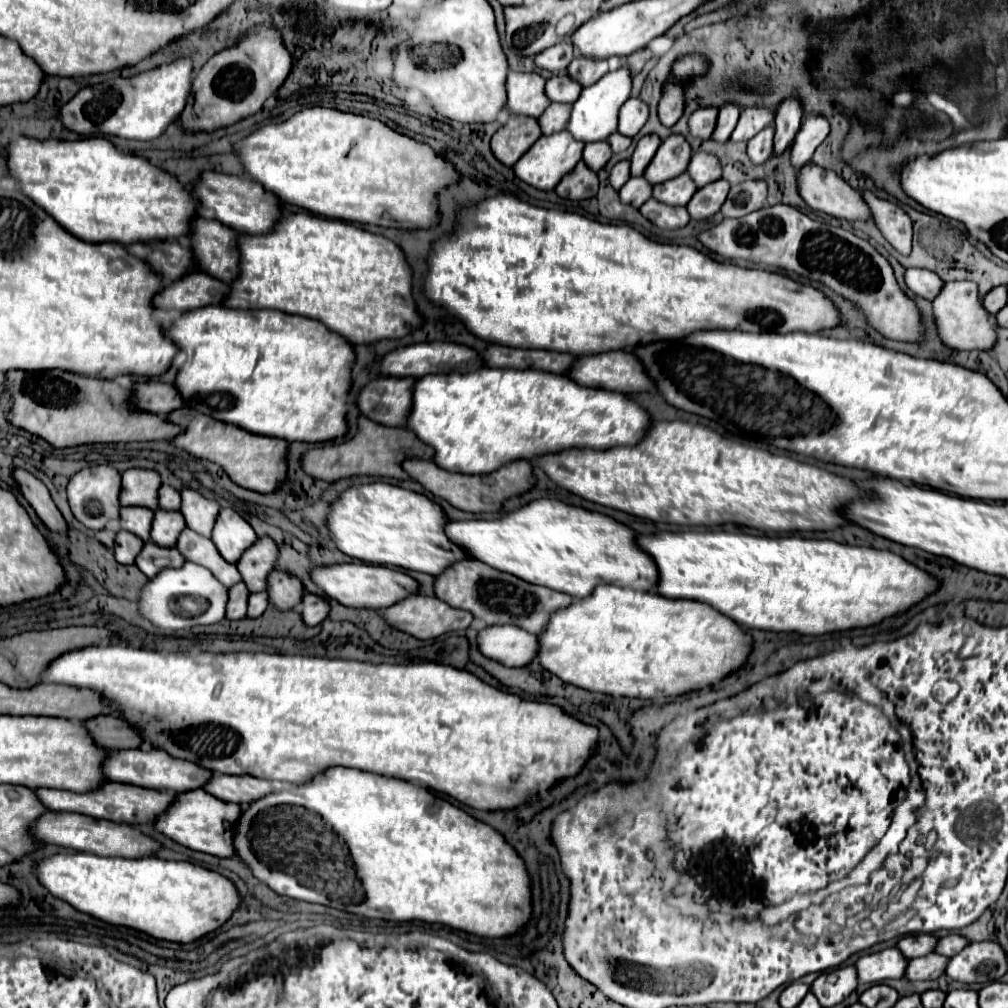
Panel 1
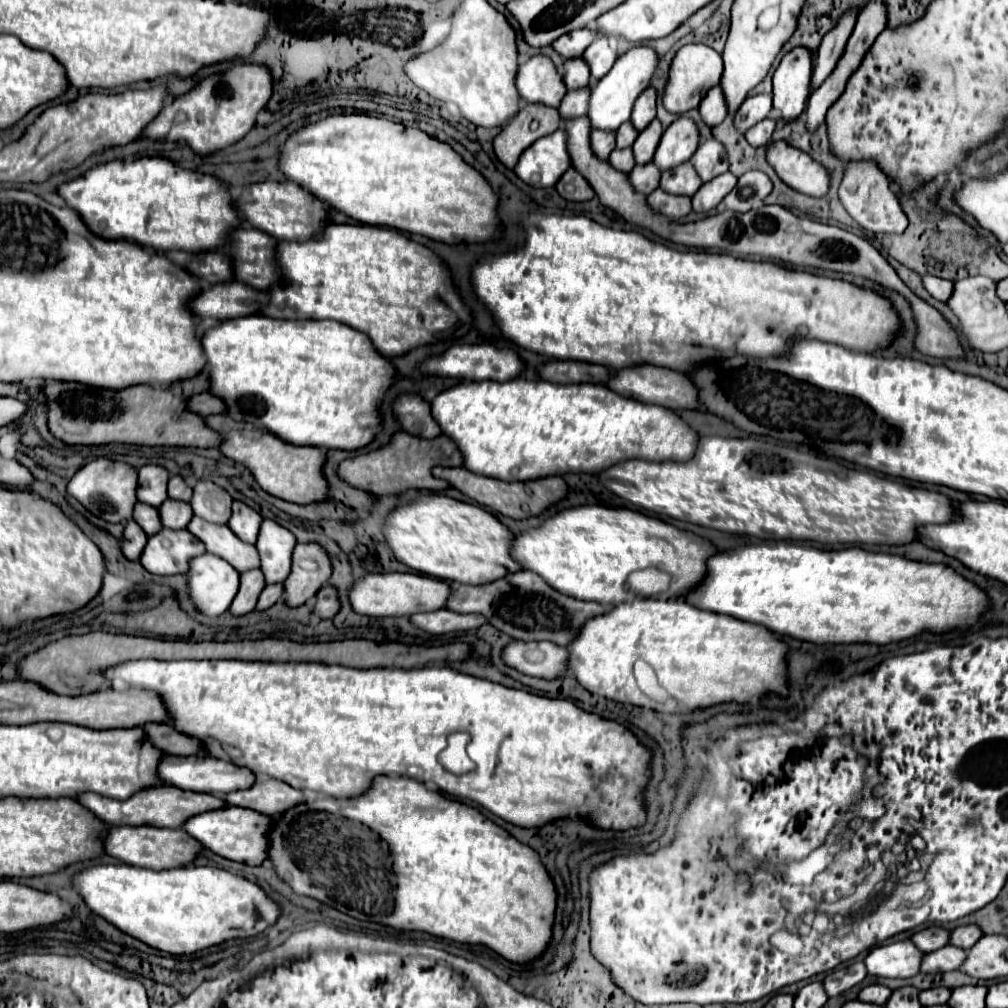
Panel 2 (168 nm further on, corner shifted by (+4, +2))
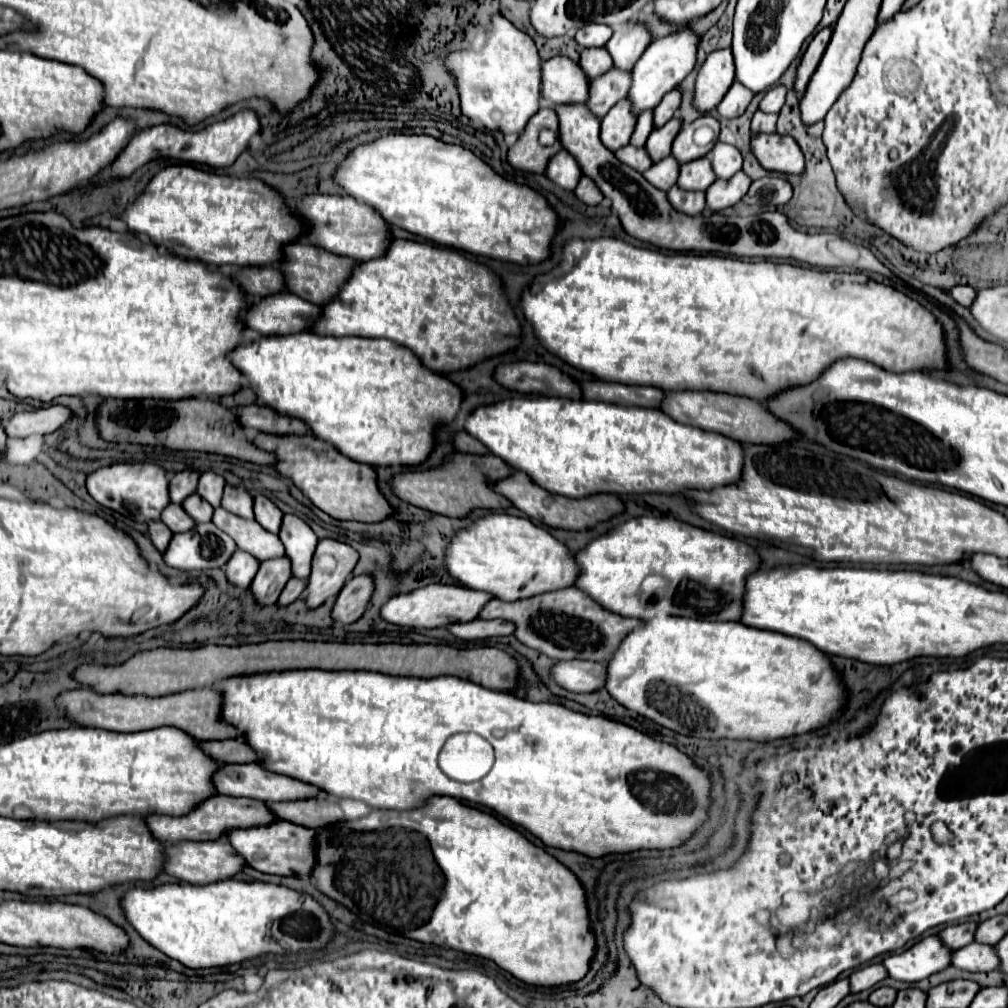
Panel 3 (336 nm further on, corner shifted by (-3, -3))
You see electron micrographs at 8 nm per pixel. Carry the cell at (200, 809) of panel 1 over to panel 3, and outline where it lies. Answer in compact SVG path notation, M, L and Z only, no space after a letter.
M273 820L271 824L259 828L233 828L227 830L227 840L237 852L245 858L245 862L265 874L277 876L293 876L293 874L309 874L313 868L313 830L285 822Z

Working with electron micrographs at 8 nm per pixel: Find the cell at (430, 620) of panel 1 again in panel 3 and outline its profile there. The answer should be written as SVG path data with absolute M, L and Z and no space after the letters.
M471 620L471 622L455 622L445 626L453 636L461 640L479 640L491 636L507 636L513 634L513 624L507 620Z

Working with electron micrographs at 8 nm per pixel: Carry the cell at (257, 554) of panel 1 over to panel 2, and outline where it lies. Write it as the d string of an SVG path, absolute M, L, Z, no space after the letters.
M264 519L256 547L260 551L260 567L264 571L266 583L282 583L290 575L296 535L276 521Z

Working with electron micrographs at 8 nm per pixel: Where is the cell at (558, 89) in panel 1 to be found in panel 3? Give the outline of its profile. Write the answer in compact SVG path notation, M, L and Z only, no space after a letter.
M587 48L581 52L581 60L579 60L585 76L589 80L595 80L597 76L601 76L603 72L607 72L613 66L613 60L609 60L609 54L605 52L605 48Z

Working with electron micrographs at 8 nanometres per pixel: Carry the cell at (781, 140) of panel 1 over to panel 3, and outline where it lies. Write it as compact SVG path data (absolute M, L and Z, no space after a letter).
M825 28L825 30L821 30L821 32L817 32L815 38L811 40L807 52L803 54L803 58L801 58L799 66L797 66L795 82L793 82L793 90L795 90L797 94L803 94L803 92L805 92L805 88L807 88L807 84L809 84L815 68L819 66L819 60L821 60L821 56L823 56L827 44L829 44L829 38L831 38L831 28Z

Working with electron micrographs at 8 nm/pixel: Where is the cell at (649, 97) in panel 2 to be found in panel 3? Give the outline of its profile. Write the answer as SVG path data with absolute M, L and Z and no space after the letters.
M671 90L663 96L663 100L659 102L659 106L653 110L653 126L661 128L667 120L673 118L675 110L681 104L681 92L679 90Z

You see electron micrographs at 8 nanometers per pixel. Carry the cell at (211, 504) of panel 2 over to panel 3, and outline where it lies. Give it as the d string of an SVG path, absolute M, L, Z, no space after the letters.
M225 486L221 496L221 508L233 512L239 518L253 520L253 498L243 486Z

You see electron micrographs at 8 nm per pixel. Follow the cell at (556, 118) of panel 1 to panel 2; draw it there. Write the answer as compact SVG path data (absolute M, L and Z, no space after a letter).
M582 87L582 91L568 91L566 97L562 99L558 113L562 119L570 119L570 117L580 117L586 115L588 111L588 101L590 101L590 87Z

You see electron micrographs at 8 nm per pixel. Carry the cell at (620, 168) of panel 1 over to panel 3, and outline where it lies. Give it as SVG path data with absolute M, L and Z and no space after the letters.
M625 146L625 148L619 148L617 154L615 154L623 164L631 166L633 170L637 172L645 172L653 162L649 160L649 154L645 152L645 148L633 148L633 146Z

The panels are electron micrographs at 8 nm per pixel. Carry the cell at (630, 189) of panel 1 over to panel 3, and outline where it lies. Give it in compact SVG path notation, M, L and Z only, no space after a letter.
M667 156L665 160L653 164L649 170L643 172L645 180L651 182L655 188L667 192L671 186L675 186L679 176L679 164L673 162L673 156Z

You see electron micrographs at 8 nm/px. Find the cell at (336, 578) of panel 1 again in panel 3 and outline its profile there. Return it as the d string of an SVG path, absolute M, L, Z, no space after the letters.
M429 584L417 590L411 590L407 594L397 594L389 598L379 614L383 620L397 624L397 626L409 626L409 628L439 628L449 622L465 622L465 620L475 620L477 612L481 610L481 604L485 600L491 600L487 592L477 592L465 586L457 584Z

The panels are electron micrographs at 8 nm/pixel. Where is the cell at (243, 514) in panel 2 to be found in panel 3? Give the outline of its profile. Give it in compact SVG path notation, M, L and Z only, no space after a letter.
M255 496L253 500L253 512L255 512L255 520L271 534L279 532L281 526L281 510L265 496Z

